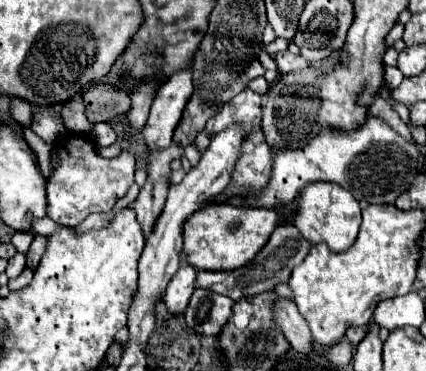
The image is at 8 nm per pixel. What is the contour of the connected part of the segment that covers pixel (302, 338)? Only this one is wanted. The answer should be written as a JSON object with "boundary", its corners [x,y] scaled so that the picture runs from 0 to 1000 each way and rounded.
{"boundary":[[[655,809],[646,819],[646,852],[660,895],[669,895],[669,911],[697,949],[735,949],[725,879],[683,809]]]}

